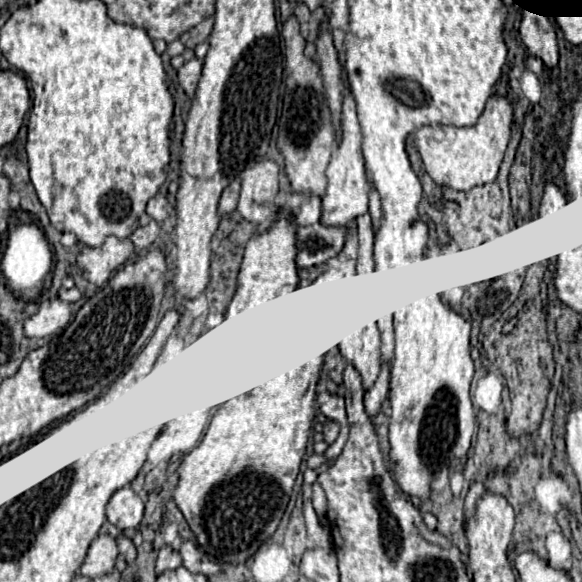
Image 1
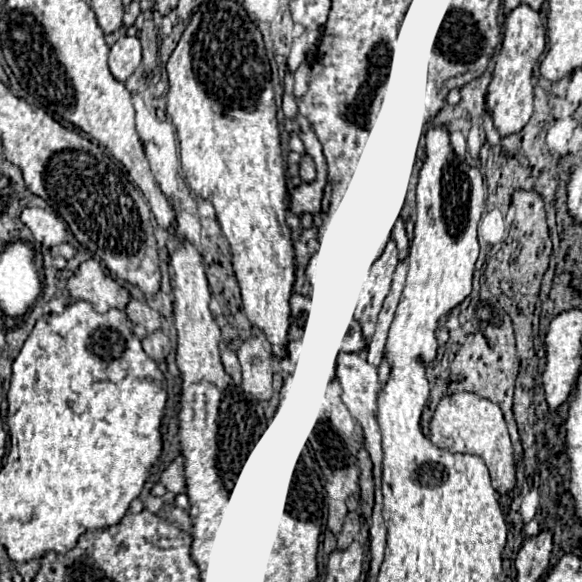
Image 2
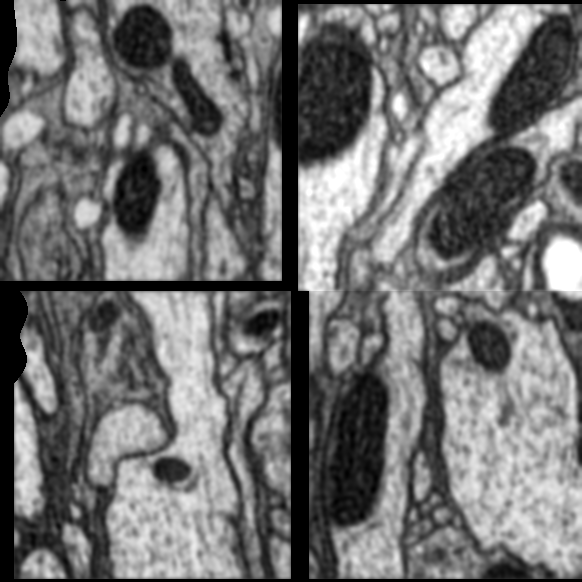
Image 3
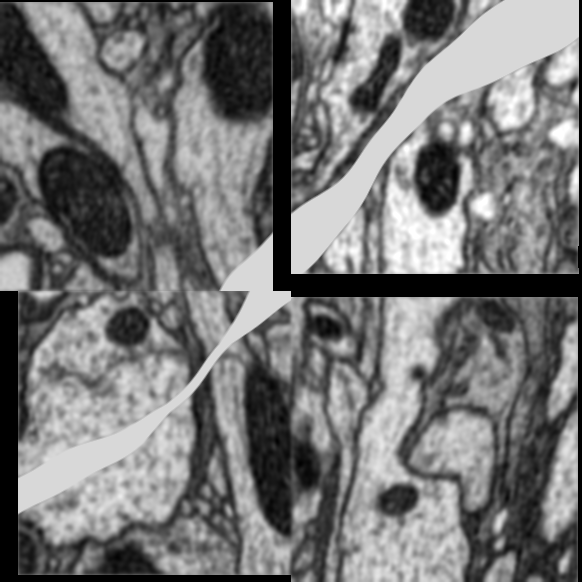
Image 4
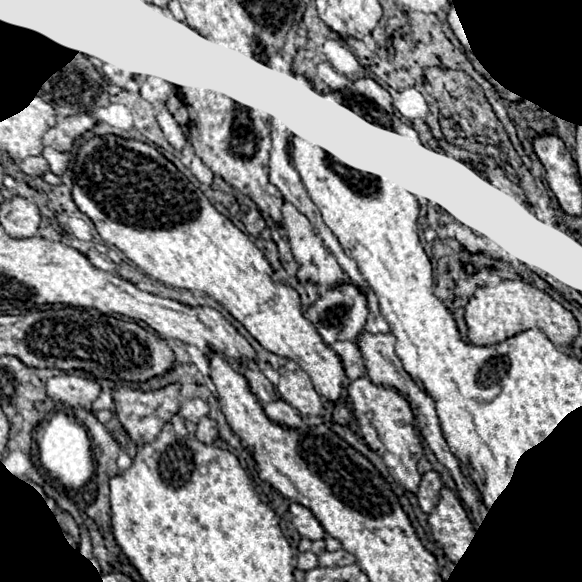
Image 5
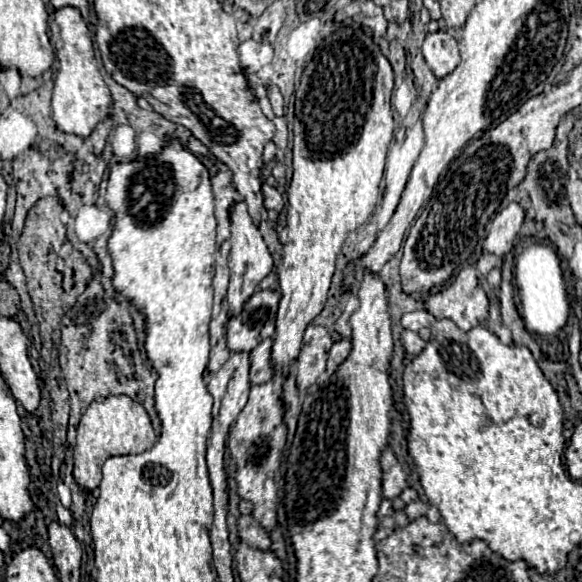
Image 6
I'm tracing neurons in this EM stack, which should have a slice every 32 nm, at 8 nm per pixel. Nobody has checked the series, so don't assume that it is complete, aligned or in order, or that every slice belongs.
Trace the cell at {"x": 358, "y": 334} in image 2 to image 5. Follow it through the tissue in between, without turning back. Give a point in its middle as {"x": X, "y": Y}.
{"x": 338, "y": 315}

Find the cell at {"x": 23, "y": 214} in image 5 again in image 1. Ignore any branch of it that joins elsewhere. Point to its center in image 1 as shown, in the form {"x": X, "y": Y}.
{"x": 124, "y": 508}

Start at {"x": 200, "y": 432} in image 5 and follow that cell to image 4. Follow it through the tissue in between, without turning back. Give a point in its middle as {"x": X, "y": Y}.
{"x": 171, "y": 319}

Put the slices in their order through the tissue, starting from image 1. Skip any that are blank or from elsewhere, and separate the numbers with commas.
1, 2, 4, 6, 3, 5

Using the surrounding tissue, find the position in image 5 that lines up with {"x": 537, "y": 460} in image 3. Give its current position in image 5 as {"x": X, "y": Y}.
{"x": 197, "y": 577}

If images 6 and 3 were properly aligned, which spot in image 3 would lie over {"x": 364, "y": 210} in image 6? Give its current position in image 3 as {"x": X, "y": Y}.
{"x": 361, "y": 202}

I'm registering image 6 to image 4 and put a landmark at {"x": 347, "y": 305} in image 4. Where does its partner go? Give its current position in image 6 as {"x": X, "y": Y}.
{"x": 246, "y": 288}

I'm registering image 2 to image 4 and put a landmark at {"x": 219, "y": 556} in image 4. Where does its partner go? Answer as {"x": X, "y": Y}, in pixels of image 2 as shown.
{"x": 169, "y": 545}

